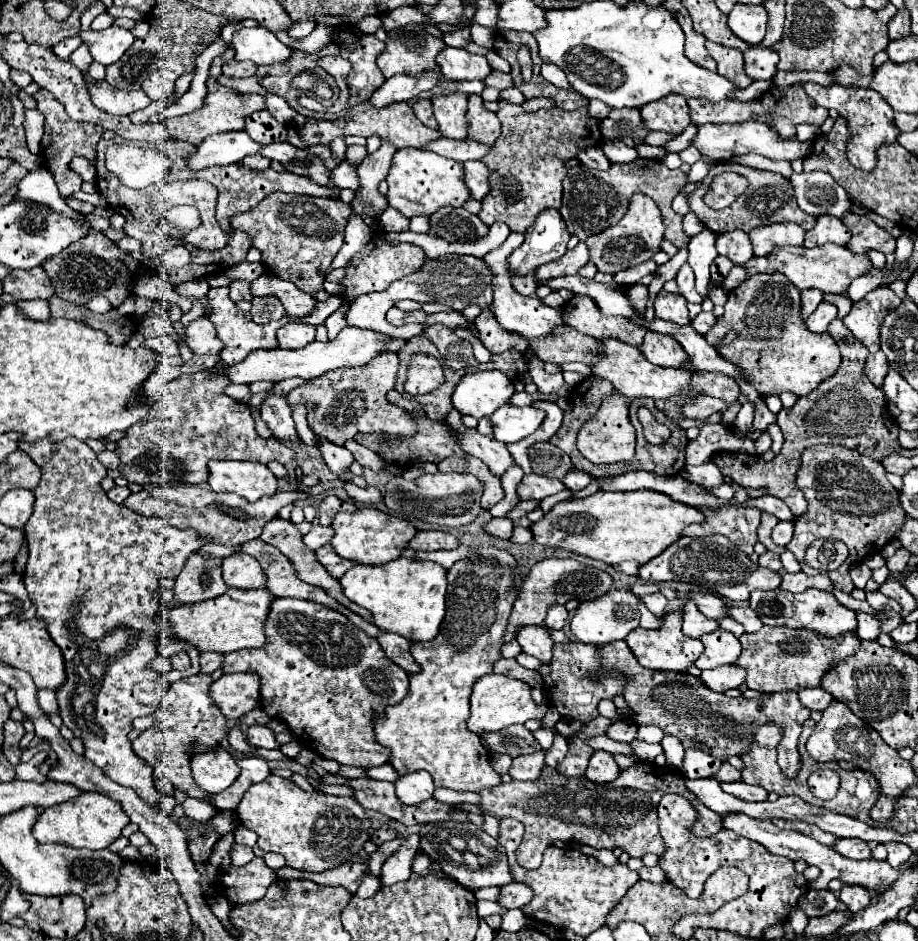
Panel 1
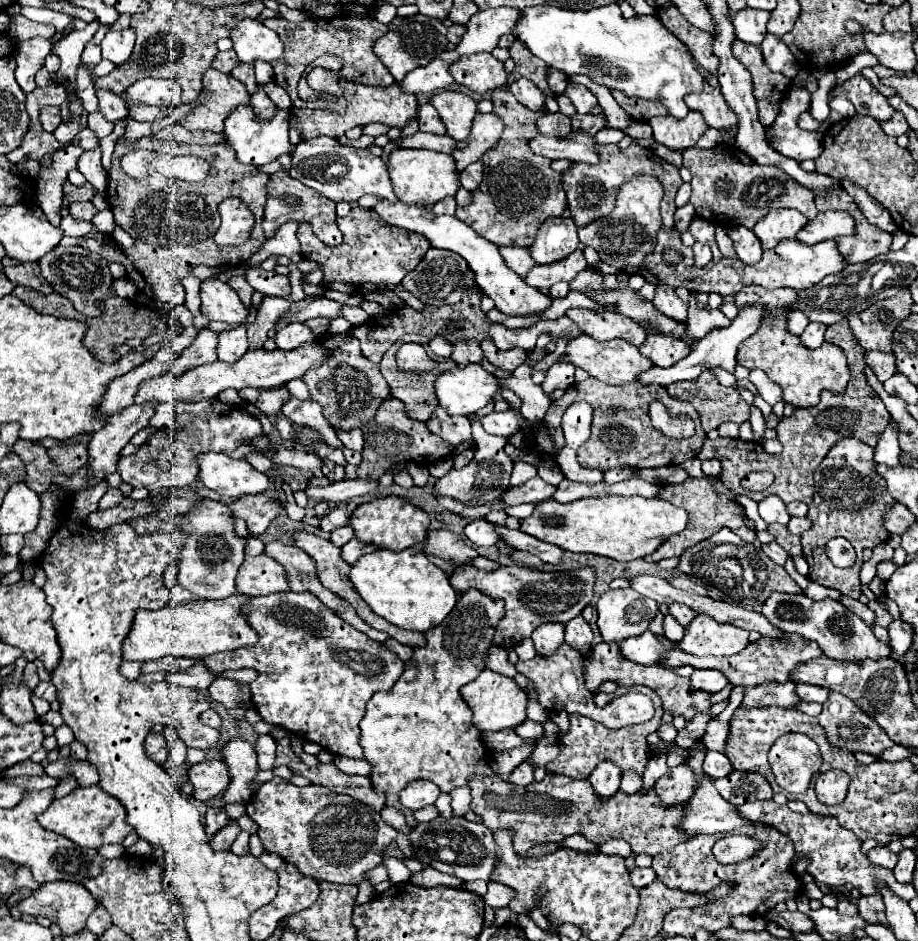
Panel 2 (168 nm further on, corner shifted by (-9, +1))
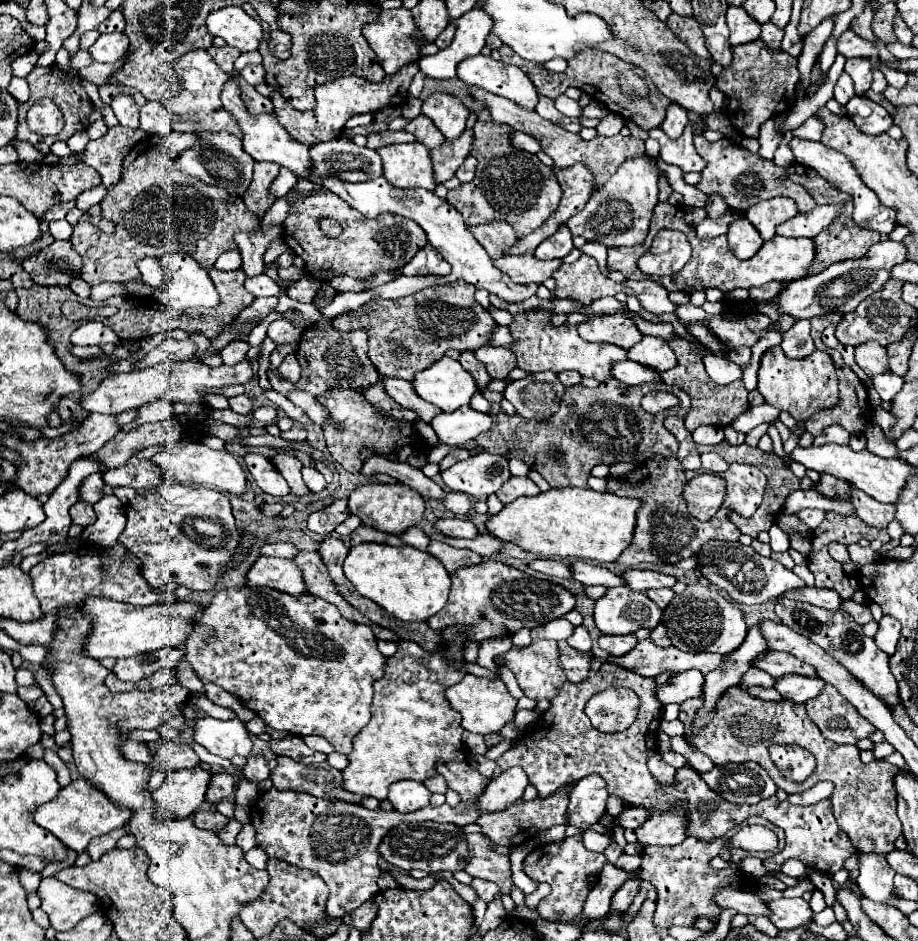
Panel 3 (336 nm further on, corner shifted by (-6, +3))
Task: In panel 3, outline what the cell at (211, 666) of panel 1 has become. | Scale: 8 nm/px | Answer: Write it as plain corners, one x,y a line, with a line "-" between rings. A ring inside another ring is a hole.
161,669
157,673
153,673
151,677
145,677
139,681
139,689
141,691
149,691
149,689
157,689
157,687
165,687
177,683
177,673
175,669

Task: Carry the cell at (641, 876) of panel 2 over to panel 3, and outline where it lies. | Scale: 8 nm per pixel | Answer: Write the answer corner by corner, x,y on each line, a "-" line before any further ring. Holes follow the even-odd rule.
631,875
631,879
627,879
619,889
617,889
617,893
613,895
613,909
617,909
617,911
627,911
627,907
629,907
629,903
633,901
633,897
637,895
637,891
639,891
639,875

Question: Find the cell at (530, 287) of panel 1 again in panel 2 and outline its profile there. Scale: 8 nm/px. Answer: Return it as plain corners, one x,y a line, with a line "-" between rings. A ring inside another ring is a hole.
498,245
500,255
504,259
504,263
518,273
520,277
526,277
526,273
536,265
530,257
530,251
526,247
506,247
506,245

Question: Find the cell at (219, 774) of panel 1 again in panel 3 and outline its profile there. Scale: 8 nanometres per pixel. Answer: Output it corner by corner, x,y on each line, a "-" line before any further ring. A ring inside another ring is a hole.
201,767
169,773
163,785
153,791
153,799
157,801
157,819
169,821
189,817
205,801
209,781
211,773

